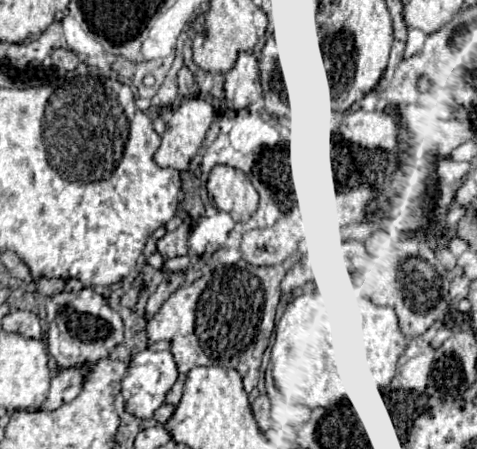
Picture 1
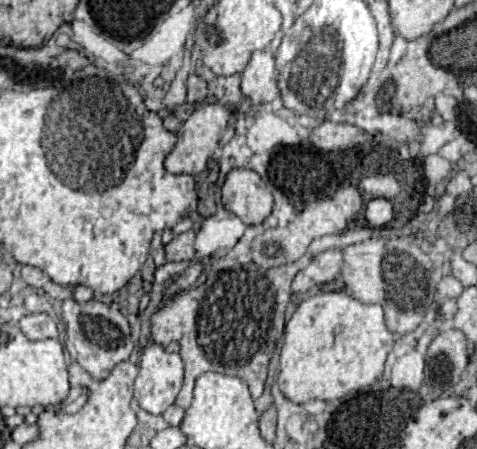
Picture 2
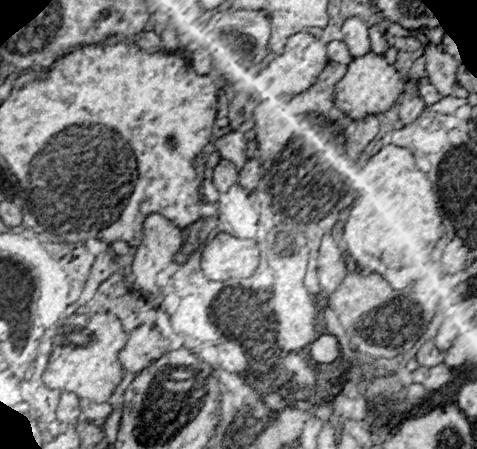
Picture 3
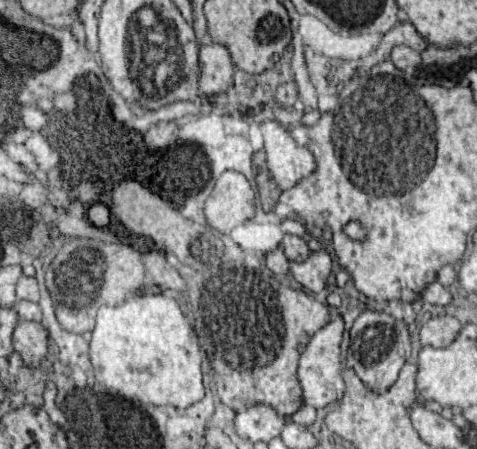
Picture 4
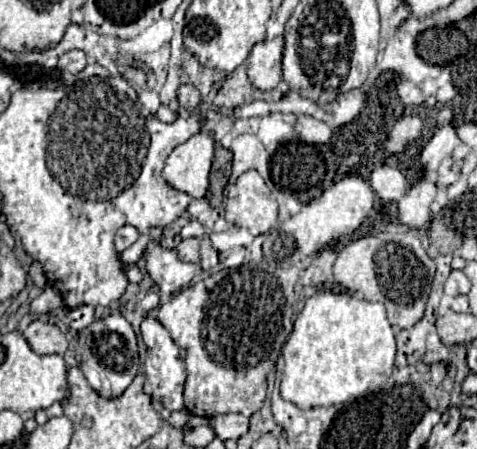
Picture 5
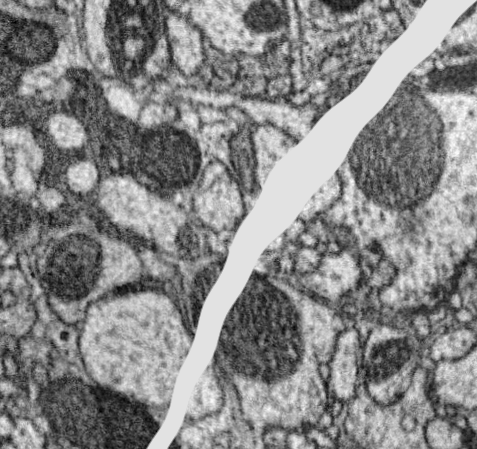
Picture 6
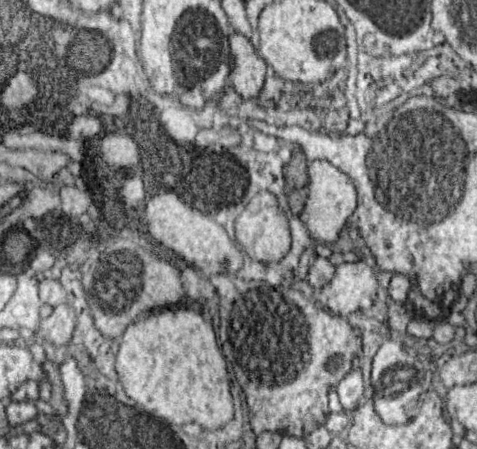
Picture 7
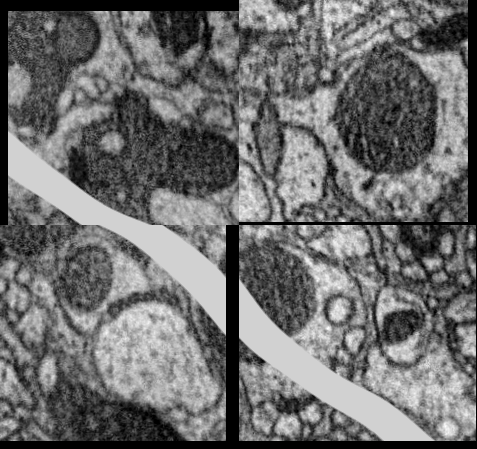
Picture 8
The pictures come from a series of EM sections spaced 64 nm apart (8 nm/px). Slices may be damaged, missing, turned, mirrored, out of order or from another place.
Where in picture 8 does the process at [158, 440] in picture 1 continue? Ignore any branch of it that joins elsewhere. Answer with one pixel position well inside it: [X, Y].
[289, 424]

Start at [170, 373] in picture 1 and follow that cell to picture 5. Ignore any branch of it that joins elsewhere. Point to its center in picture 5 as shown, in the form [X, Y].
[165, 375]

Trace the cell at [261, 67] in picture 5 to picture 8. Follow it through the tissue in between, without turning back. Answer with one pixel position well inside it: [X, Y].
[225, 45]

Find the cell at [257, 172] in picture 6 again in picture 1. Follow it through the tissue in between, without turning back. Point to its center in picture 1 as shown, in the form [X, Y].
[184, 135]

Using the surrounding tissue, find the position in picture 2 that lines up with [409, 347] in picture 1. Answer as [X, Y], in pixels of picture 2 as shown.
[400, 344]

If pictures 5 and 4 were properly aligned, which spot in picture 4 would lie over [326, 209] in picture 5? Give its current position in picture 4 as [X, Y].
[156, 212]

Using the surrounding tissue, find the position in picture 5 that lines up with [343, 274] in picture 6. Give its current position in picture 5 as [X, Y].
[156, 266]

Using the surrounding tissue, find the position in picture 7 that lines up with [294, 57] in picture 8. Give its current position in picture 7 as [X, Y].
[327, 104]

